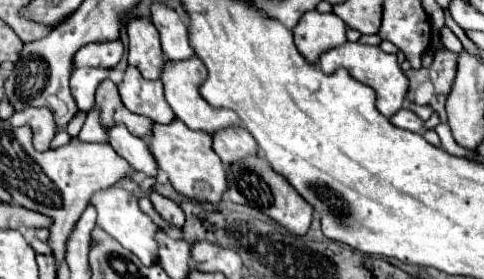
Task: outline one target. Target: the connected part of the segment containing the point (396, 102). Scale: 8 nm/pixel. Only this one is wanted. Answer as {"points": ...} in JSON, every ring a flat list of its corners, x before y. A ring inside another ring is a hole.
{"points":[[344,42,344,44,336,46,336,48,330,48,330,50,322,52,318,62,320,62,320,68,326,74,330,74,338,66,342,66,342,68,348,70,348,74,354,80,370,86,376,92,376,108,386,118,390,118,390,114,394,114,394,112,398,112,402,108,402,102,404,102,406,92,408,92,408,78,400,70,400,66,396,62,396,56,386,54,384,50,380,50,380,46,366,46,366,44,360,44,360,42]]}

